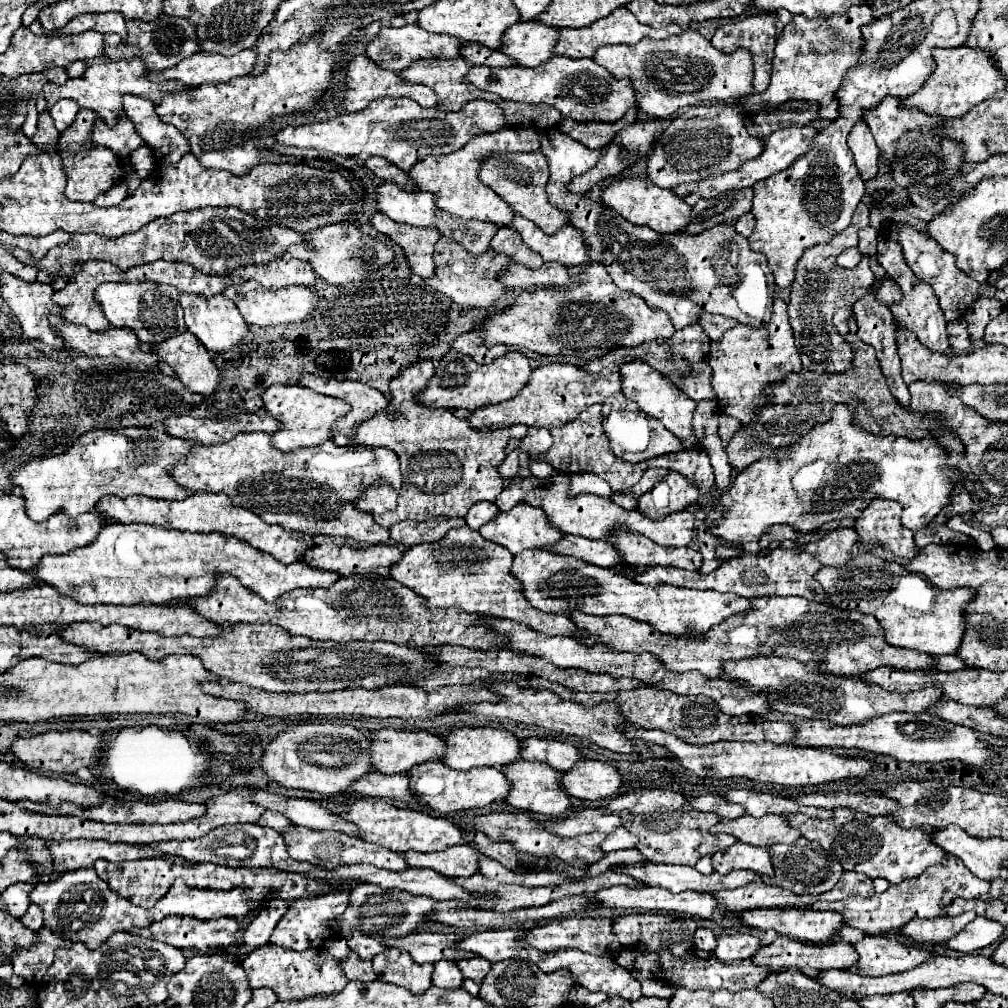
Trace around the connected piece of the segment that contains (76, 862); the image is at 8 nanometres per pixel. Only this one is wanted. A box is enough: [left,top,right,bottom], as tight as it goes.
[47,840,161,872]

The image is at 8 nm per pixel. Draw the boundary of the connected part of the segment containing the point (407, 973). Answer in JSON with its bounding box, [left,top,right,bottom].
[373,948,433,994]

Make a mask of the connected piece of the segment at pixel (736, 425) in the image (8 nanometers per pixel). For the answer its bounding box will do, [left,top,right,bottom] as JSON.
[719,414,741,446]

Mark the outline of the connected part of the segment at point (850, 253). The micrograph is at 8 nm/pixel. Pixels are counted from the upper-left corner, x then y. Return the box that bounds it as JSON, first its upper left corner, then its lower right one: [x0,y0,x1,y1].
[837,248,861,268]

